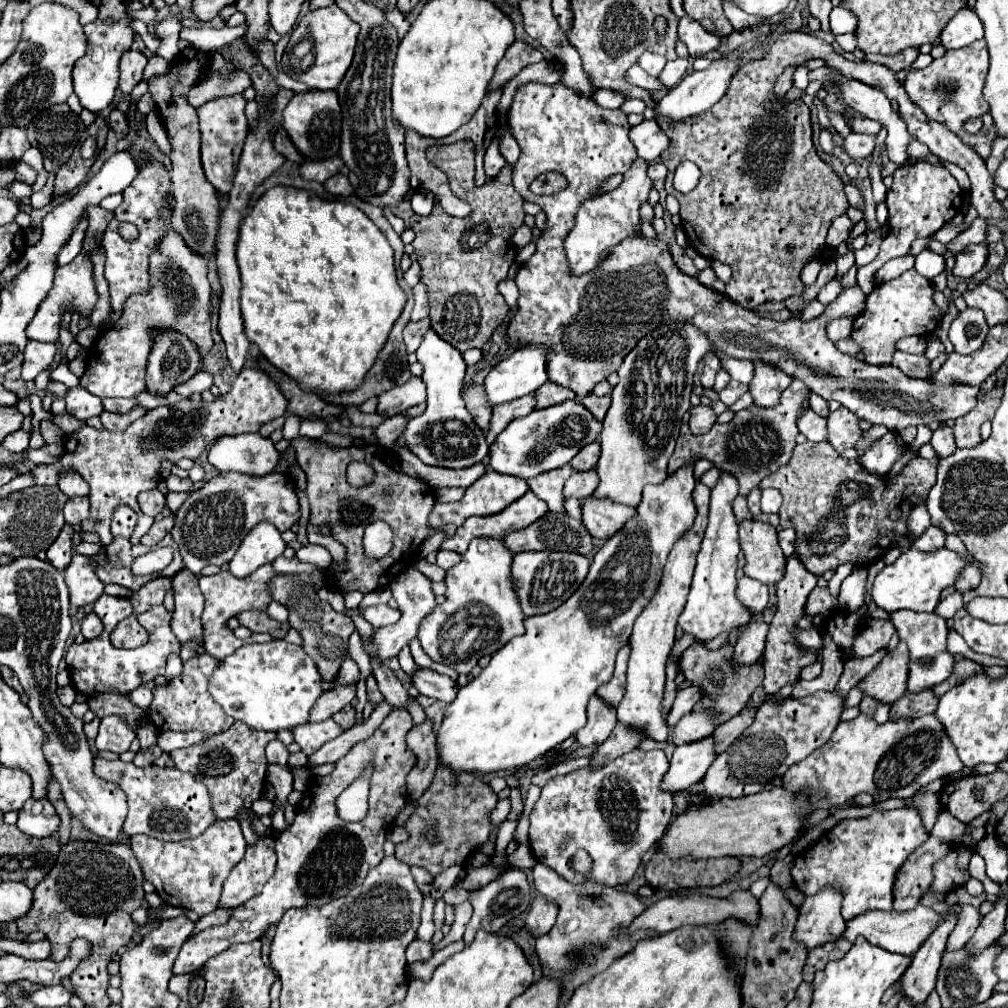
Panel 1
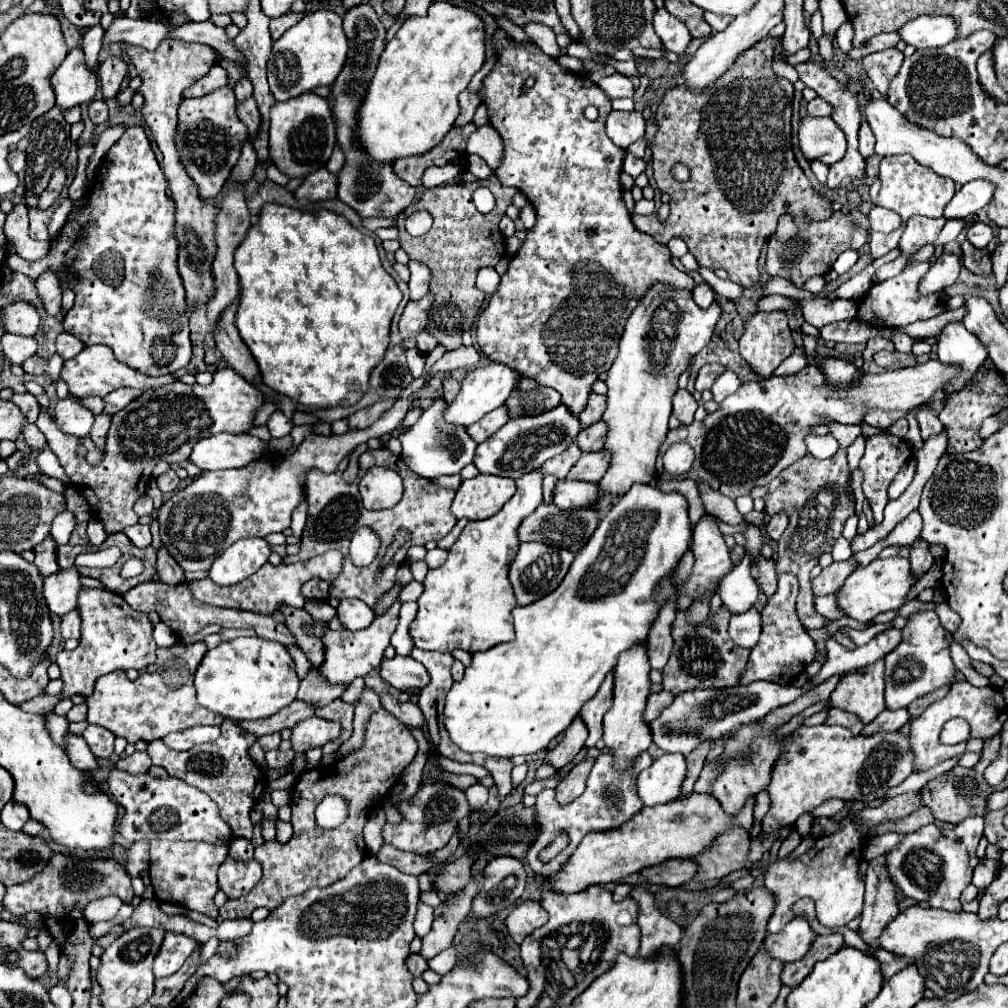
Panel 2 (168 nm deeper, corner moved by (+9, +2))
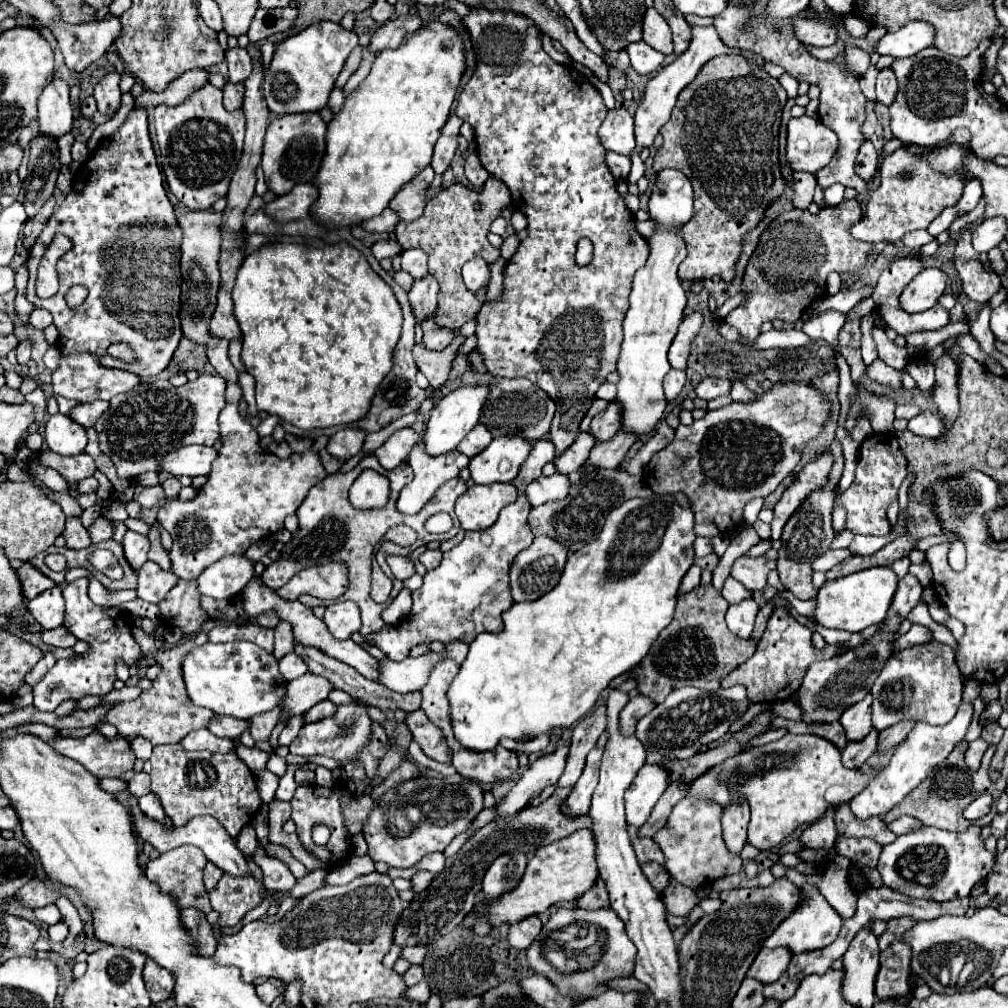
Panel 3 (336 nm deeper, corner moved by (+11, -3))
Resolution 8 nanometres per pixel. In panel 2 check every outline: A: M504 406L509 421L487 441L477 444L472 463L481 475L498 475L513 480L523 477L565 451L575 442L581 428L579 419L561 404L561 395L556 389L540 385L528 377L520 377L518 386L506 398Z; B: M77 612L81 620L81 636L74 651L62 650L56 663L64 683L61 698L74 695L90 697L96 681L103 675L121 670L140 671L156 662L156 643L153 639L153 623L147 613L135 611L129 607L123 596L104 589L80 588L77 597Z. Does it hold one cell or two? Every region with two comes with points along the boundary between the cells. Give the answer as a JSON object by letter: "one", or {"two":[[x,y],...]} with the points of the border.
{"A":{"two":[[561,404],[538,415],[524,415],[509,419]]},"B":"one"}

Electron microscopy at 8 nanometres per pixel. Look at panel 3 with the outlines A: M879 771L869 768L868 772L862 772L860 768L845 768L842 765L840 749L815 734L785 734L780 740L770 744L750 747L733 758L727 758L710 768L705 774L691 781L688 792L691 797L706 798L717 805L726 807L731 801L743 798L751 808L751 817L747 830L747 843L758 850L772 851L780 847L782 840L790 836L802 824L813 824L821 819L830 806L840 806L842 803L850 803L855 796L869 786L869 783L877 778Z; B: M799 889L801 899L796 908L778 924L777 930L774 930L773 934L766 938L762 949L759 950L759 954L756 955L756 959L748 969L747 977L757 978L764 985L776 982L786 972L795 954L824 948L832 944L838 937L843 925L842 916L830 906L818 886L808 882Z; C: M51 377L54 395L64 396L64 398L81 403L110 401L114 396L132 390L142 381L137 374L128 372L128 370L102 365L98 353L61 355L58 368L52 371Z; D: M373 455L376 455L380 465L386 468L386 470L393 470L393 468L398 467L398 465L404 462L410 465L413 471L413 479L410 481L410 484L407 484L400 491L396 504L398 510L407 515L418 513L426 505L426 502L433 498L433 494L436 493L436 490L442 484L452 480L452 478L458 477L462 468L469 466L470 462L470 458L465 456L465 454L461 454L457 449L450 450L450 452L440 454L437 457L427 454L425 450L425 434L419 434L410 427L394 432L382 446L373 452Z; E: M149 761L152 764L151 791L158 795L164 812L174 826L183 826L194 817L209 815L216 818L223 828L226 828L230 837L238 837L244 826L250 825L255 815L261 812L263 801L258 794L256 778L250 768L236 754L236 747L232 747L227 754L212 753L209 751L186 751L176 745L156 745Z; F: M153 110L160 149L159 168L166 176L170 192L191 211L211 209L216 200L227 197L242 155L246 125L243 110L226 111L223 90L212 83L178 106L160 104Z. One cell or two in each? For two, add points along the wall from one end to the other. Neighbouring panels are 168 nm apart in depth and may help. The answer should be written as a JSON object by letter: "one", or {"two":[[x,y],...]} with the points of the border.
{"A":"one","B":{"two":[[763,947],[786,945],[794,954]]},"C":"one","D":{"two":[[421,434],[420,438],[409,450],[407,461]]},"E":"one","F":"one"}

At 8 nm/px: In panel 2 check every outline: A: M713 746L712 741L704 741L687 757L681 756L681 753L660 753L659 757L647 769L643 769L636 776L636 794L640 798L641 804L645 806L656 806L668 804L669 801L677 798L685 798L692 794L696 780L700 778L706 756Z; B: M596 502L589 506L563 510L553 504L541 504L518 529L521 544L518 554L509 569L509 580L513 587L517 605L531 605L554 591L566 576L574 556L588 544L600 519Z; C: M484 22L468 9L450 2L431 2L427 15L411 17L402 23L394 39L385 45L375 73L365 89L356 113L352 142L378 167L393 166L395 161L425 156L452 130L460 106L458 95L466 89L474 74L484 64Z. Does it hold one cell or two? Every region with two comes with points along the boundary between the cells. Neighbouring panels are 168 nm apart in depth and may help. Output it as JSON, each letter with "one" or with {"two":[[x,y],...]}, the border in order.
{"A":{"two":[[685,757],[685,772],[677,795],[678,797]]},"B":{"two":[[521,542],[543,542],[556,547],[567,548],[574,554]]},"C":"one"}

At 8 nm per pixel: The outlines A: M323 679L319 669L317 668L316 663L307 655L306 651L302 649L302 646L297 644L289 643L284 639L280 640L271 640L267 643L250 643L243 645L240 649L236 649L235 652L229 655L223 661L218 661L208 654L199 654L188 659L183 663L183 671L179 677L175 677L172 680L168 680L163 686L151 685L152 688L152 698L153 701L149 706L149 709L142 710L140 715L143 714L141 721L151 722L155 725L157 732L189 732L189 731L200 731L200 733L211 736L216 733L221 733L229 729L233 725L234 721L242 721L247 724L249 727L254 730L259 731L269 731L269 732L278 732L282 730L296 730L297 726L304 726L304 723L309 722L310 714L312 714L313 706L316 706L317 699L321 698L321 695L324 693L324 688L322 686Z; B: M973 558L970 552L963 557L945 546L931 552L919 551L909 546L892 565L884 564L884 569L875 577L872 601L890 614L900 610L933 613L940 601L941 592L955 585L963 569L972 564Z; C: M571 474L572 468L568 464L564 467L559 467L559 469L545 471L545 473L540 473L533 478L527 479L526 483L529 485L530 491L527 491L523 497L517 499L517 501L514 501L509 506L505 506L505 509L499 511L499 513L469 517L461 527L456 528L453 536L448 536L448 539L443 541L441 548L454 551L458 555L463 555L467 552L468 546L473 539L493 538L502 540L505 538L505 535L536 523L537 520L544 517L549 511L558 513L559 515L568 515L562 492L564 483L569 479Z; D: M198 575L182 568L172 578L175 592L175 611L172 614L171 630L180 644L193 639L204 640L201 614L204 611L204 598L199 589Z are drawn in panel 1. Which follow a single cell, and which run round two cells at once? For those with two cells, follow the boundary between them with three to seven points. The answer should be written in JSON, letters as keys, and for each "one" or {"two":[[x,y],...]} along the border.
{"A":{"two":[[220,662],[210,675],[207,689],[210,696],[222,709],[235,719]]},"B":"one","C":{"two":[[530,489],[548,506],[549,510]]},"D":"one"}

